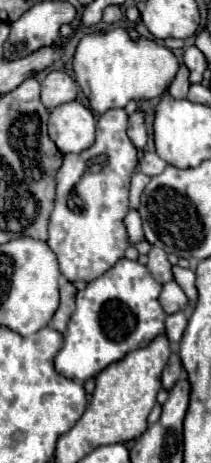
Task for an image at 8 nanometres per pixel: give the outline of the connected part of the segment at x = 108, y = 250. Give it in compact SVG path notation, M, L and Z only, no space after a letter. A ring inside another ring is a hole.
M124 109L106 111L96 123L94 145L78 155L74 155L74 153L64 155L60 171L56 173L56 203L54 203L54 209L50 215L46 243L58 257L60 273L68 281L92 281L92 279L100 277L104 271L112 269L124 257L124 249L128 247L126 229L124 229L122 219L130 209L128 207L128 187L130 187L132 171L136 171L138 151L136 151L134 143L128 139L126 129L128 129L128 113ZM84 169L86 169L86 207L84 207L84 199L80 195L80 183L84 177Z

